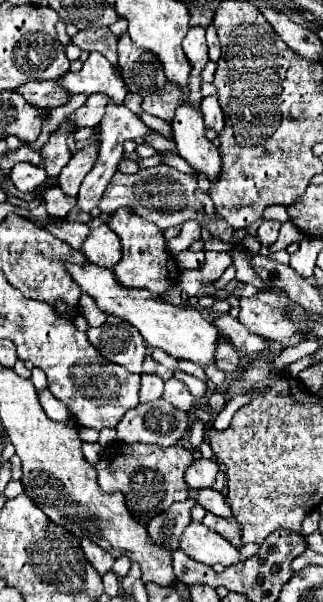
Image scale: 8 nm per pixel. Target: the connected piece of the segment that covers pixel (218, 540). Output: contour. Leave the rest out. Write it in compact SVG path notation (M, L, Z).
M192 521L182 537L180 537L180 549L194 561L200 561L204 565L234 565L240 561L240 553L234 545L230 545L224 537L214 533L202 523Z

